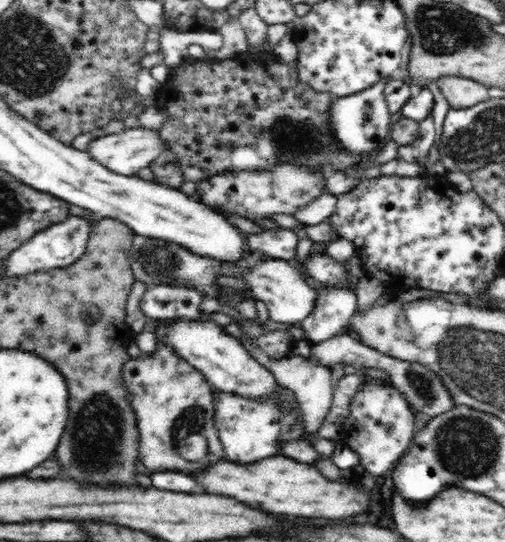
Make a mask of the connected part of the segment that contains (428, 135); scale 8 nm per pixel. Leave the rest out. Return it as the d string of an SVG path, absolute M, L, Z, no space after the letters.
M433 116L420 122L419 135L409 146L398 146L396 159L403 159L405 163L419 164L419 166L426 166L429 159L429 151L436 143L435 123Z

